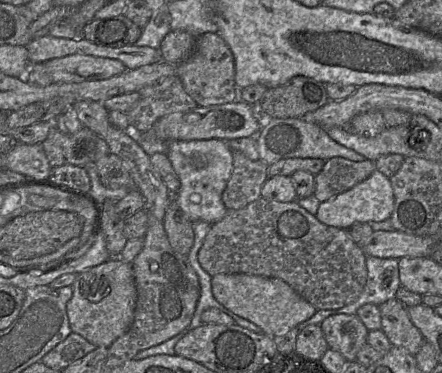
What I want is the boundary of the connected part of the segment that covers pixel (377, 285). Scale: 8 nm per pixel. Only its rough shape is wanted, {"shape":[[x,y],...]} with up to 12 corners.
{"shape":[[367,255],[367,282],[358,299],[340,309],[317,310],[298,324],[356,314],[365,304],[394,299],[401,286],[398,261]]}

